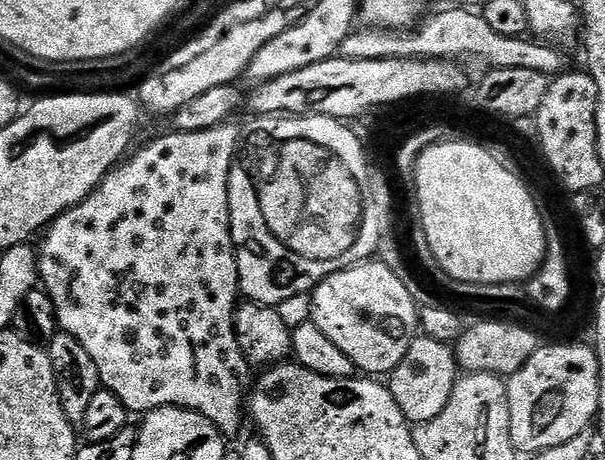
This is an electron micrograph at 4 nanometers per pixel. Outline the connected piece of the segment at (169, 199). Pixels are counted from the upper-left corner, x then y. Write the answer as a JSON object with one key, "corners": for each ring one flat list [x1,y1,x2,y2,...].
{"corners":[[227,121,200,133,171,130,170,135,162,135,159,139,144,144,138,152,135,150,129,158,119,163,84,202,68,209,45,228,41,236,42,247,37,248,40,283,56,305,58,326,65,334,76,337,80,345,84,345,88,357,92,357,92,362,96,365,96,373,100,373,102,387,116,393,116,397,120,397,130,413,145,413,161,407,187,407,204,416,224,437,231,437,241,429,248,392,252,387,252,368,240,349,234,328,234,313,240,303,240,288,238,262,234,256,234,242,230,232,228,181,234,154,240,146,240,131,238,135,236,124,237,122]]}

